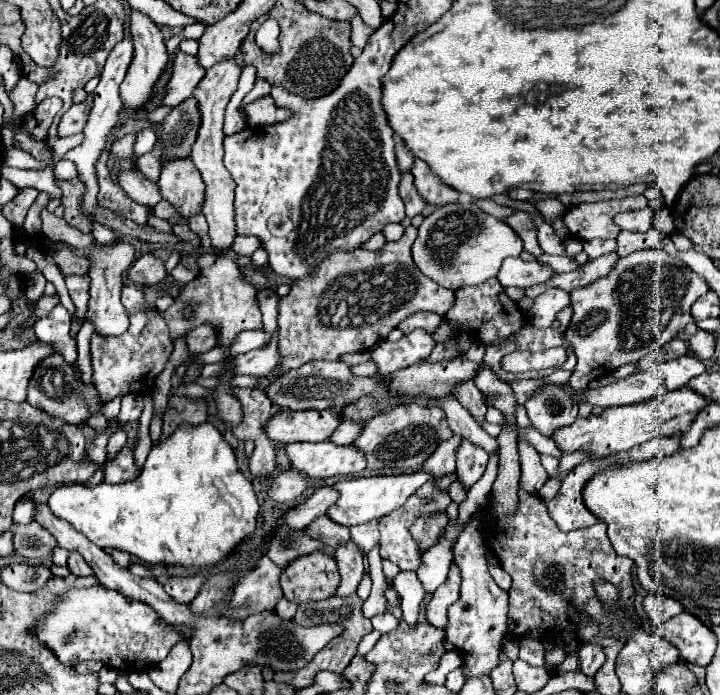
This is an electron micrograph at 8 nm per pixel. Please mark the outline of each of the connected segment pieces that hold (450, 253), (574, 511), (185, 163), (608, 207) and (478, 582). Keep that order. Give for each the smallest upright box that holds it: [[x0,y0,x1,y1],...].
[[411,199,522,291],[548,459,618,531],[158,159,206,217],[564,195,648,239],[444,519,508,677]]

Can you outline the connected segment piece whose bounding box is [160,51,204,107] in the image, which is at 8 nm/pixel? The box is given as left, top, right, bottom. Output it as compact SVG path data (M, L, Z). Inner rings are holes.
M176 51L174 63L172 63L172 75L166 85L166 95L160 105L174 107L188 99L194 91L194 87L200 83L204 75L204 69L196 63L192 55L186 55L182 51Z

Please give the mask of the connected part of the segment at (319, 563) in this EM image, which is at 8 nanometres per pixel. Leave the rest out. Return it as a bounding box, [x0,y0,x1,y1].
[280,553,340,603]

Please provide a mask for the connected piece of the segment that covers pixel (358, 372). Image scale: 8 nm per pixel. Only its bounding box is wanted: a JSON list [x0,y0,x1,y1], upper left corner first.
[352,361,376,377]

